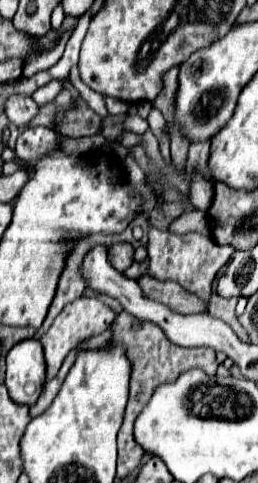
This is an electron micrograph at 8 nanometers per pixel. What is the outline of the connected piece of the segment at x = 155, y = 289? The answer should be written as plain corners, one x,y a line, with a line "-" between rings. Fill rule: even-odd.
142,276
140,278
140,288
146,298
152,298
156,302
166,304
168,308
180,312
180,314
200,314
208,312
208,304
198,300
196,294
186,292
182,286
176,282
160,282
152,276

